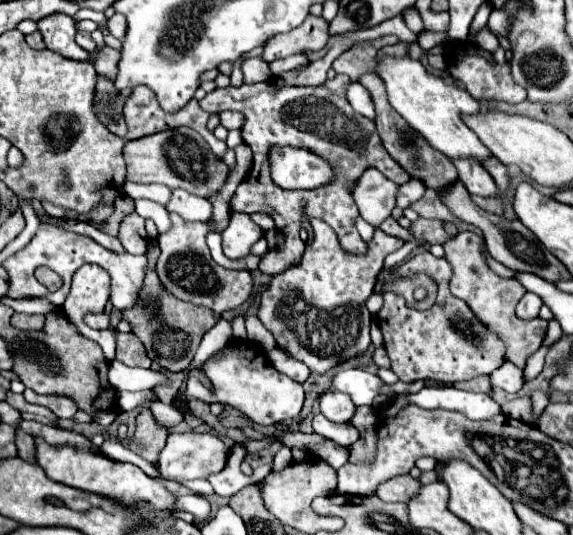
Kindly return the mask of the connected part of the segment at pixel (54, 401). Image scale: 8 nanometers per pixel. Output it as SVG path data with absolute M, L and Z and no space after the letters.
M25 389L23 397L29 403L43 405L43 407L55 411L57 419L71 419L77 413L77 409L79 409L73 401L69 401L69 397L63 397L63 395L39 395L39 393L31 391L31 389Z

